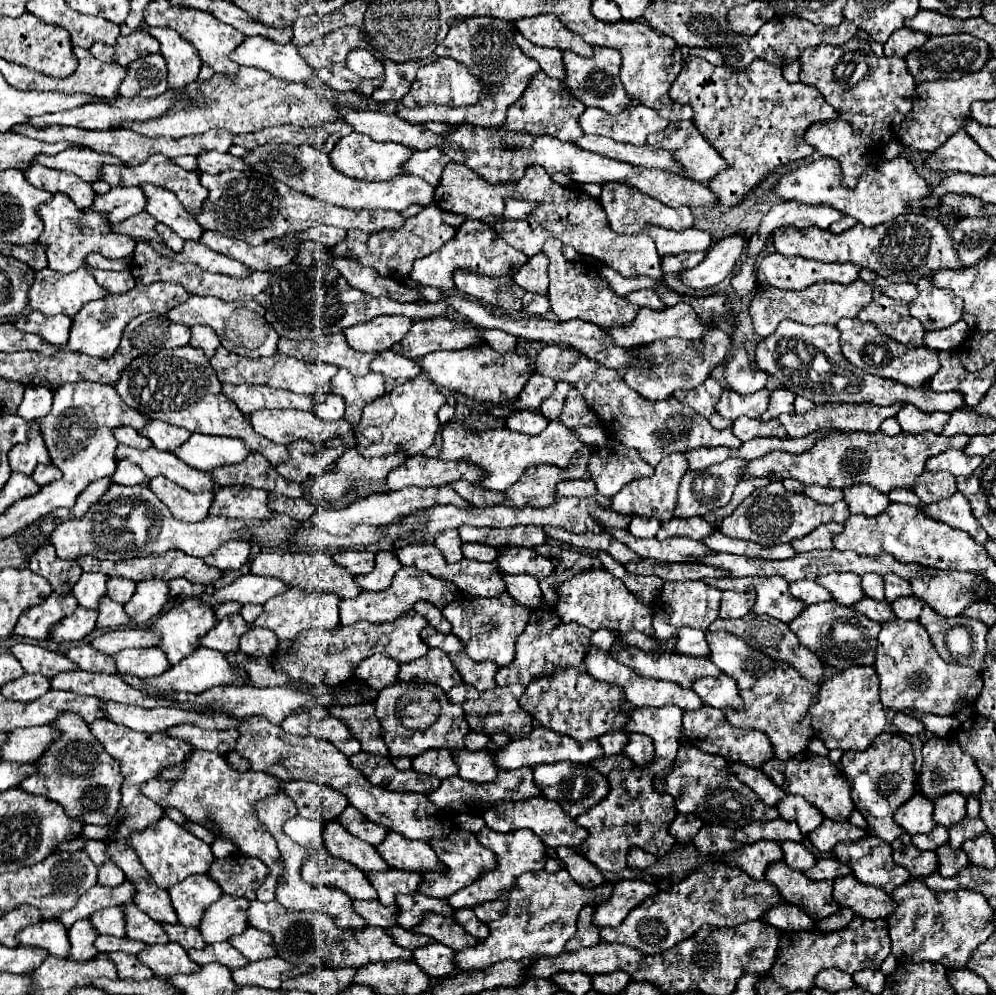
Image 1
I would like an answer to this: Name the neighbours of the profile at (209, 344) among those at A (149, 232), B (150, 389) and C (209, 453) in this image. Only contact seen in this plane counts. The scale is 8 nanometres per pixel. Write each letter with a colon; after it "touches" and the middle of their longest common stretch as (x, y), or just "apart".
A: apart
B: touches (201, 350)
C: apart

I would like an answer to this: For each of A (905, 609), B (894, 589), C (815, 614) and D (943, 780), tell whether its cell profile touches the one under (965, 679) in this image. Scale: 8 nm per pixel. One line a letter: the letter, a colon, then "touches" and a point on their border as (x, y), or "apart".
A: touches (905, 620)
B: apart
C: touches (876, 645)
D: apart

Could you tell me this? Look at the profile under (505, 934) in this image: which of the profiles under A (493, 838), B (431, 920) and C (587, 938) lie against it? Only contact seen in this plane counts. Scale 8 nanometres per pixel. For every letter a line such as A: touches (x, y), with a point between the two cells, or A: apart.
A: touches (509, 889)
B: touches (467, 947)
C: touches (576, 924)

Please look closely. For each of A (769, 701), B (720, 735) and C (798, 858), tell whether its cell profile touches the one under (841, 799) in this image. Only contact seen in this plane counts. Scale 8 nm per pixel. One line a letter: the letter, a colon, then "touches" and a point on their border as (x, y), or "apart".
A: touches (789, 759)
B: touches (766, 760)
C: apart

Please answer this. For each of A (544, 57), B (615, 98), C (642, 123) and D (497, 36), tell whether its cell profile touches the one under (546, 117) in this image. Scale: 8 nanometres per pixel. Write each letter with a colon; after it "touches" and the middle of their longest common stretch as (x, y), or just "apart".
A: touches (550, 76)
B: touches (573, 95)
C: touches (579, 123)
D: touches (519, 97)

